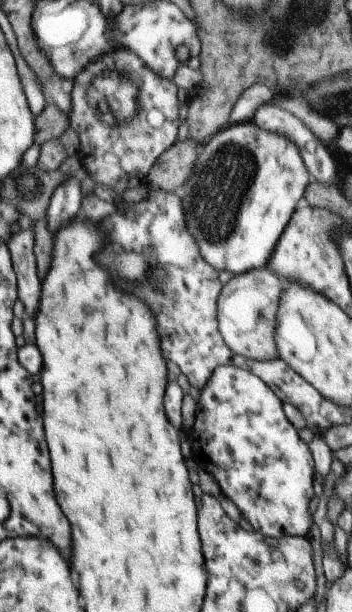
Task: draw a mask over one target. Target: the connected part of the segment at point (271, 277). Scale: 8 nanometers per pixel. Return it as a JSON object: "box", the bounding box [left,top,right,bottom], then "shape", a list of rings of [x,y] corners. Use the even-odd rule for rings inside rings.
{"box":[218,267,283,361],"shape":[[[265,267],[243,271],[224,285],[218,300],[218,327],[223,340],[235,354],[256,361],[279,358],[275,331],[283,293],[283,280]]]}

